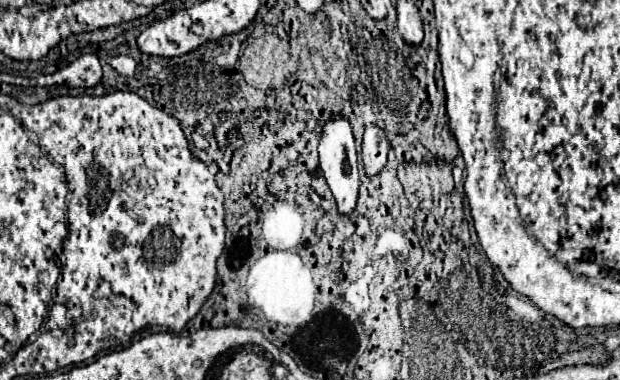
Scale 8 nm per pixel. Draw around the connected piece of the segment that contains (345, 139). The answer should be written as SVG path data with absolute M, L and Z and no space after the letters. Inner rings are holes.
M335 117L327 121L323 127L323 137L319 143L319 159L321 159L321 169L325 173L327 185L337 201L337 211L339 215L351 215L357 199L359 199L359 173L357 173L357 153L355 153L355 139L351 133L351 125L345 117Z

